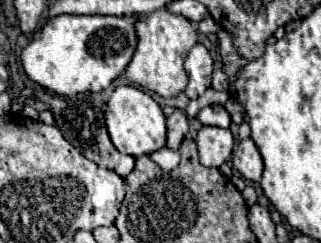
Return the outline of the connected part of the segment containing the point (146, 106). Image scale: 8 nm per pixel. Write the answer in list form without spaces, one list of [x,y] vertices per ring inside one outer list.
[[[117,87],[107,103],[105,113],[107,131],[111,135],[113,145],[131,157],[151,155],[153,151],[159,151],[167,145],[167,127],[165,127],[165,115],[161,107],[141,89],[137,87]]]

